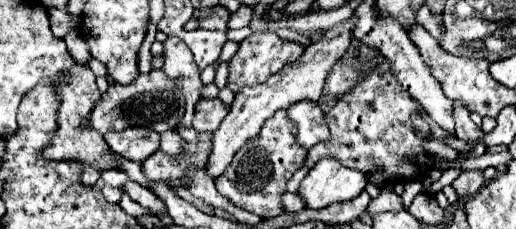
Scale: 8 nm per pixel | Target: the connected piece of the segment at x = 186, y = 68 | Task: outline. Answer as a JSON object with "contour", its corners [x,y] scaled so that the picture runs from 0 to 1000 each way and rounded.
{"contour":[[[328,162],[316,183],[316,314],[339,349],[339,376],[355,402],[359,428],[359,498],[343,559],[370,559],[374,498],[378,498],[378,454],[393,428],[390,419],[390,306],[374,262],[374,227],[362,192],[345,162]]]}

